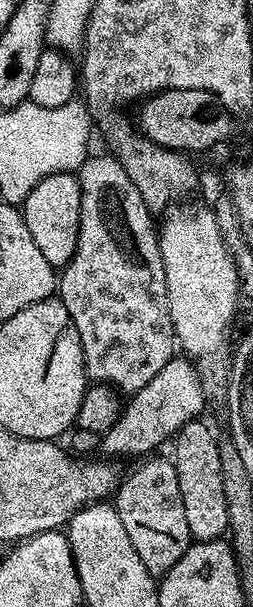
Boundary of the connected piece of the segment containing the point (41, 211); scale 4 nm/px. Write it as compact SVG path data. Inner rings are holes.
M60 171L45 175L25 198L23 214L27 229L31 229L31 238L35 240L35 245L39 245L39 253L47 257L53 268L64 269L77 248L81 224L81 186L76 174Z

